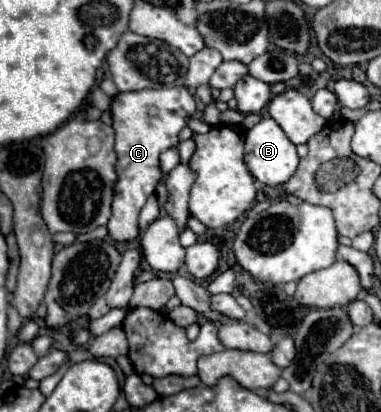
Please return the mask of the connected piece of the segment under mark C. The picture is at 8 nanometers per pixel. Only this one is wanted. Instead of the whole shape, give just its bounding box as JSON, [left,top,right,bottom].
[108,87,196,241]

